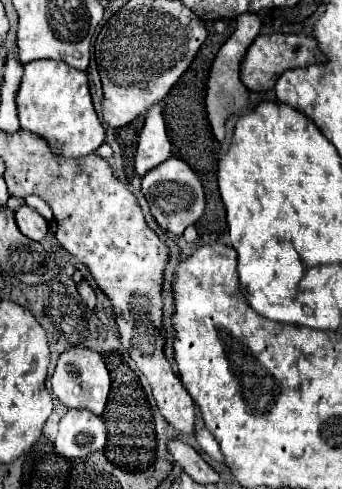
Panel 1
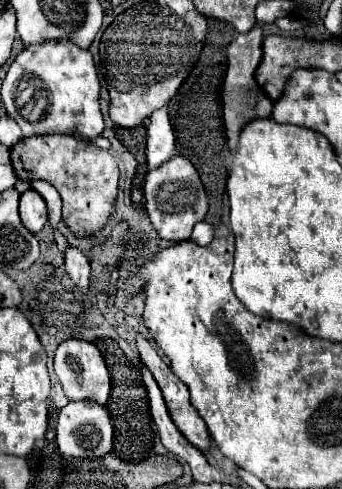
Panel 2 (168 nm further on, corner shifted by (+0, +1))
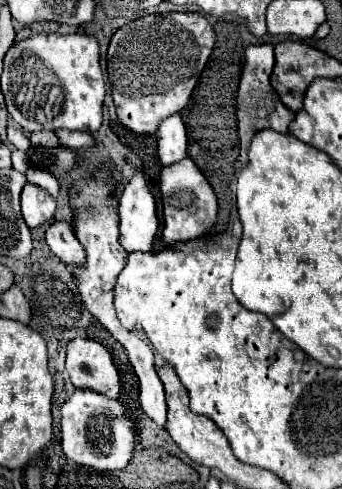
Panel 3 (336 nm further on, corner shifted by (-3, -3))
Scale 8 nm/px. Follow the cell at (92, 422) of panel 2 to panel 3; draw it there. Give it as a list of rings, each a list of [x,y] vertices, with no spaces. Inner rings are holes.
[[[77,388],[61,410],[63,454],[81,466],[119,472],[131,462],[135,444],[137,444],[137,428],[133,420],[129,420],[129,414],[119,400],[107,398],[103,394],[95,394],[93,390]]]

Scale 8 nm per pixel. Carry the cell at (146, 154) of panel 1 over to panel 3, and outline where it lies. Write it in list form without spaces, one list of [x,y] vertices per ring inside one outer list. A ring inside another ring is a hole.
[[[179,114],[165,118],[157,130],[159,158],[161,162],[175,164],[187,156],[187,128]]]

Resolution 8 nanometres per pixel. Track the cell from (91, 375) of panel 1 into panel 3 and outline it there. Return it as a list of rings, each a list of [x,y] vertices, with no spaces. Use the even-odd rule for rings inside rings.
[[[75,338],[67,344],[67,372],[75,388],[91,388],[109,398],[119,396],[119,372],[107,348],[95,340]]]

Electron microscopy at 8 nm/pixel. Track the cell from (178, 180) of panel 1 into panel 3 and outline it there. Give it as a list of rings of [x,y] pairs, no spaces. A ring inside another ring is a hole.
[[[191,158],[165,166],[161,172],[161,202],[163,202],[163,240],[167,244],[185,242],[203,236],[217,220],[217,196],[205,174]]]

